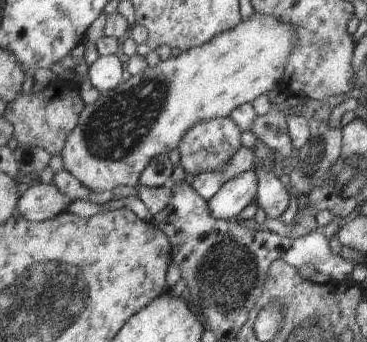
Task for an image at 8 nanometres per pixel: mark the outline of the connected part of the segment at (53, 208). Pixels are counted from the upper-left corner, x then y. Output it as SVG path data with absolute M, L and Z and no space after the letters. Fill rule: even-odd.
M33 179L30 188L19 197L17 210L26 221L36 223L67 211L70 203L72 201L60 193L54 184L47 185Z

